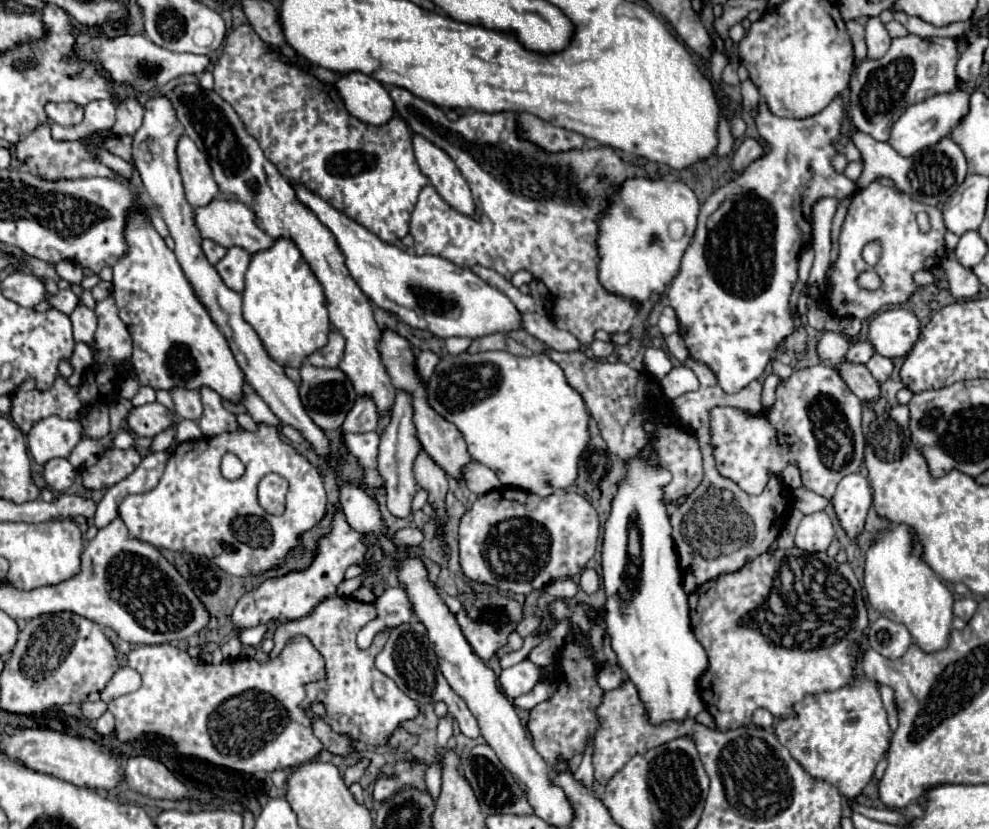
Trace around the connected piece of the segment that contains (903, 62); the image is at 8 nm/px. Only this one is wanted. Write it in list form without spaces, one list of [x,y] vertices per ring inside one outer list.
[[[905,35],[891,41],[891,49],[883,59],[865,59],[853,69],[851,77],[851,121],[853,125],[877,141],[889,141],[891,125],[901,117],[907,105],[925,101],[935,93],[947,93],[957,87],[955,61],[959,59],[957,41],[949,37],[921,39]]]

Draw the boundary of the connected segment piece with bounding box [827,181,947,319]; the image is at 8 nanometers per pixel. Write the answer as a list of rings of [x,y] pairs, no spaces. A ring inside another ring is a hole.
[[[873,181],[867,189],[857,191],[851,197],[851,205],[847,209],[845,223],[841,227],[839,235],[839,257],[835,261],[835,267],[831,271],[829,279],[829,291],[827,291],[827,307],[833,315],[853,315],[859,319],[869,319],[873,313],[877,313],[885,303],[905,303],[917,285],[913,283],[913,273],[919,269],[931,269],[933,265],[939,265],[941,259],[945,257],[945,225],[941,211],[931,205],[923,205],[917,201],[911,201],[905,193],[885,187],[877,181]],[[919,211],[929,213],[931,217],[931,231],[921,233],[915,223],[915,215]],[[879,239],[883,245],[883,253],[877,265],[869,267],[875,271],[881,279],[881,287],[877,291],[867,291],[859,287],[857,277],[859,273],[867,271],[867,263],[861,257],[861,249],[865,243]]]

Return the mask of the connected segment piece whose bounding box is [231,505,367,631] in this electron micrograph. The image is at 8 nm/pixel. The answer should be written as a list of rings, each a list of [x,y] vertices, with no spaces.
[[[337,505],[337,509],[333,511],[331,533],[319,539],[311,565],[307,569],[301,569],[301,571],[289,571],[281,577],[265,579],[259,587],[255,587],[253,591],[247,591],[237,601],[237,605],[231,613],[233,625],[239,631],[243,631],[243,629],[249,629],[249,627],[255,627],[255,625],[263,625],[269,619],[277,619],[279,623],[283,623],[283,621],[305,617],[323,599],[327,599],[329,595],[335,595],[337,585],[345,579],[345,571],[347,571],[349,565],[363,563],[363,557],[367,553],[365,539],[367,539],[367,535],[353,531],[349,527],[349,523],[345,521],[341,505]]]

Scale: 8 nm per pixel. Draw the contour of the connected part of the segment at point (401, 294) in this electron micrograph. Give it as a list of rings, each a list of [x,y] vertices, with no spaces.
[[[295,185],[299,197],[319,213],[319,221],[335,233],[339,247],[347,259],[351,277],[359,283],[363,293],[371,297],[375,305],[395,313],[401,321],[417,329],[427,329],[437,337],[483,337],[491,333],[509,333],[521,329],[521,313],[517,307],[495,287],[487,285],[473,271],[457,267],[455,263],[437,255],[415,255],[401,251],[395,245],[379,241],[371,231],[351,221],[341,211],[333,209],[319,195],[311,193],[303,185]]]

